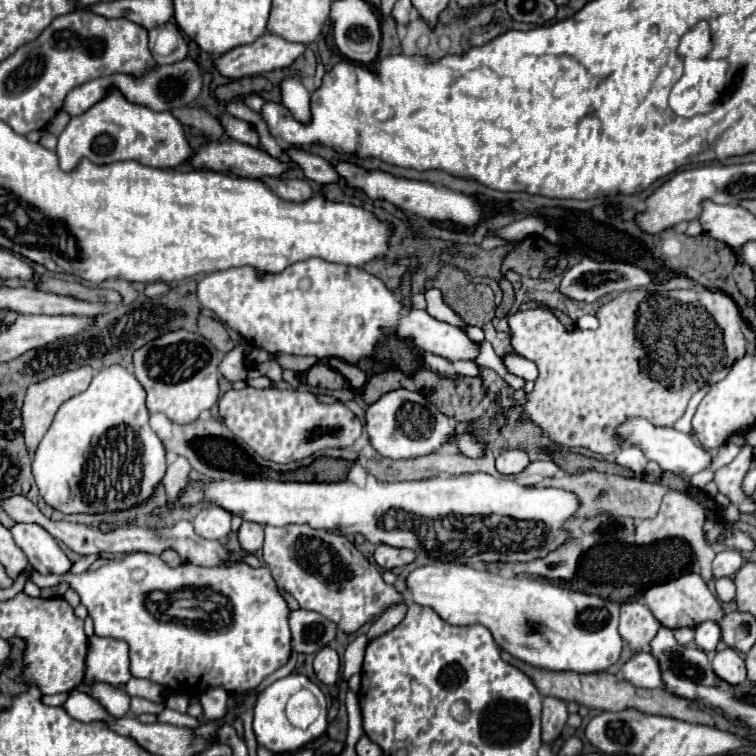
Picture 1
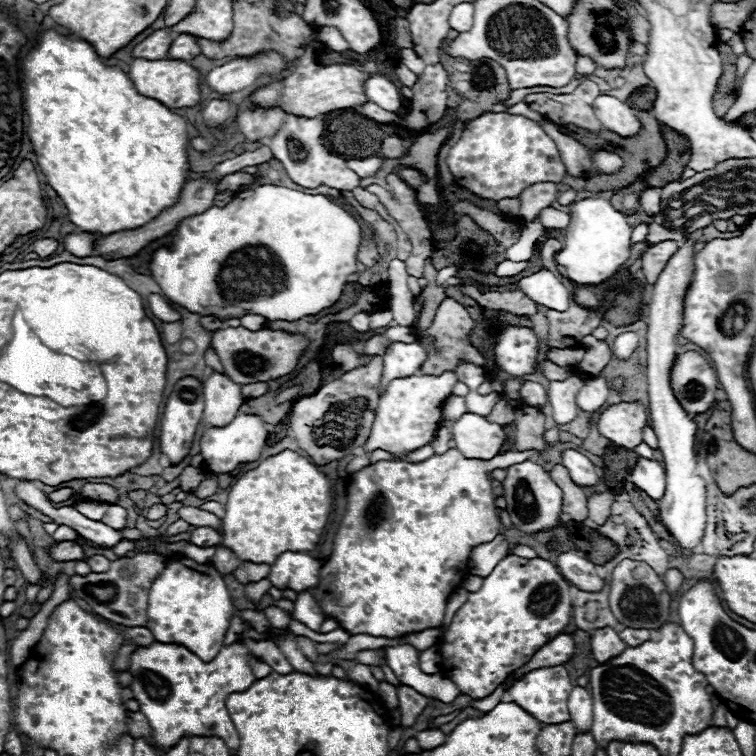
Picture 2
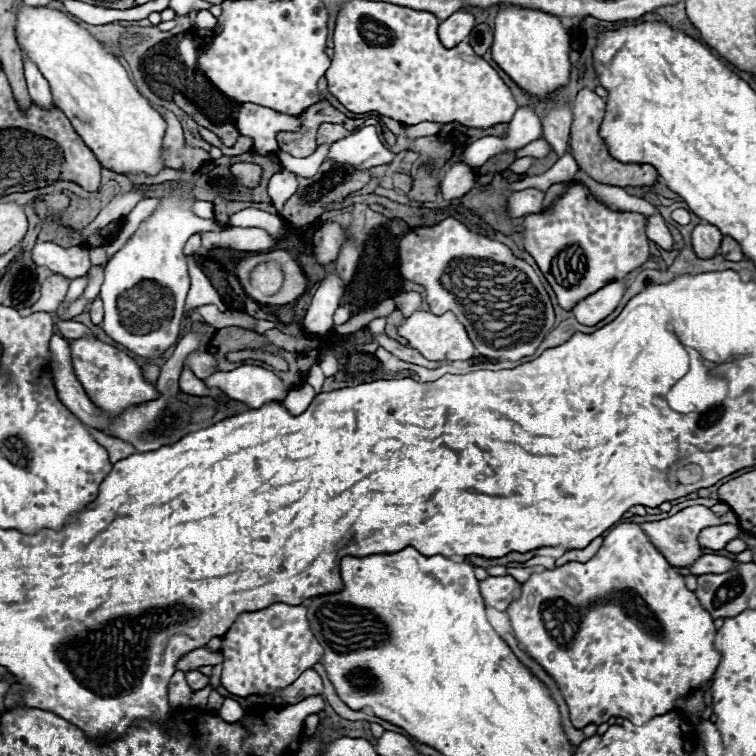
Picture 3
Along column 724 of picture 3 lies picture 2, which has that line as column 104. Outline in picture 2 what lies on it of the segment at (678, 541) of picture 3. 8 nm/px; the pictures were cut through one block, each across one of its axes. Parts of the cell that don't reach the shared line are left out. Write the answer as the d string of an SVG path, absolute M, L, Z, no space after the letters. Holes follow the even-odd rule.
M112 504L112 506L108 506L108 510L106 510L106 514L104 514L102 520L108 526L112 526L112 528L124 528L126 526L126 520L128 520L128 514L126 514L126 510L122 506Z

